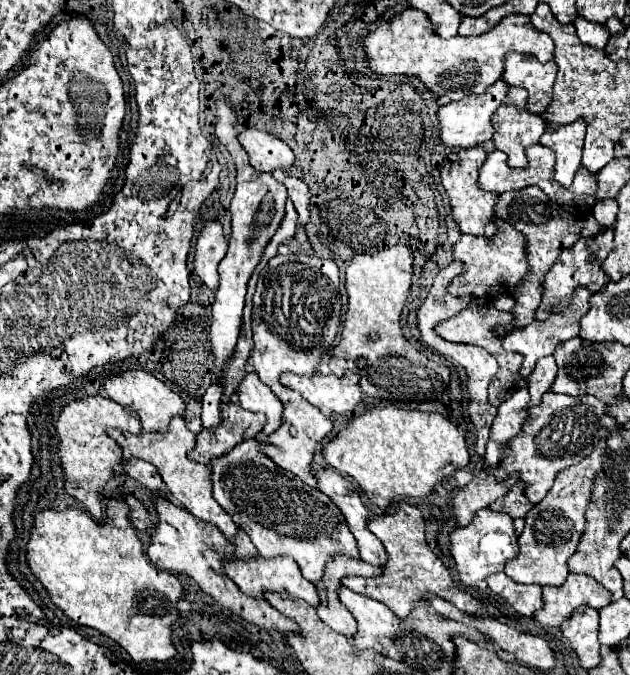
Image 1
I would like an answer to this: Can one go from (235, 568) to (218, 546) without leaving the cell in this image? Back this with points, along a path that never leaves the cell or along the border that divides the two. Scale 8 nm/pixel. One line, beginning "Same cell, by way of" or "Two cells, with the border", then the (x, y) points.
Two cells, with the border (259, 555), (246, 559), (225, 559), (223, 571), (226, 573), (226, 576), (229, 576), (242, 589), (242, 592), (246, 593), (246, 596), (265, 599)

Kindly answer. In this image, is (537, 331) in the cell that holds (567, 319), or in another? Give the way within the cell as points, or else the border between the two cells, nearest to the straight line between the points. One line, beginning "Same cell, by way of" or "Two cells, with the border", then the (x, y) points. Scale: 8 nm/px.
Same cell, by way of (552, 321)

